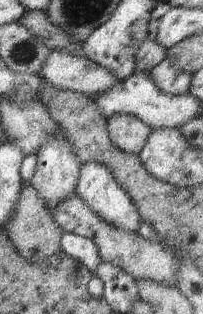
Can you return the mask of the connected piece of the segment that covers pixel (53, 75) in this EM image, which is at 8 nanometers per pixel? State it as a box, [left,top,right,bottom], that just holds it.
[37,50,118,95]

